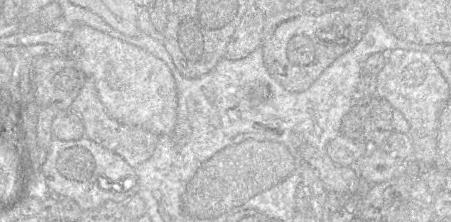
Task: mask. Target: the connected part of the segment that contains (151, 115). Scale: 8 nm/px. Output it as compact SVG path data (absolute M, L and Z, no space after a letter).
M74 25L69 30L68 53L96 86L106 112L117 121L157 135L171 135L177 122L175 79L165 62L151 53L96 30Z

